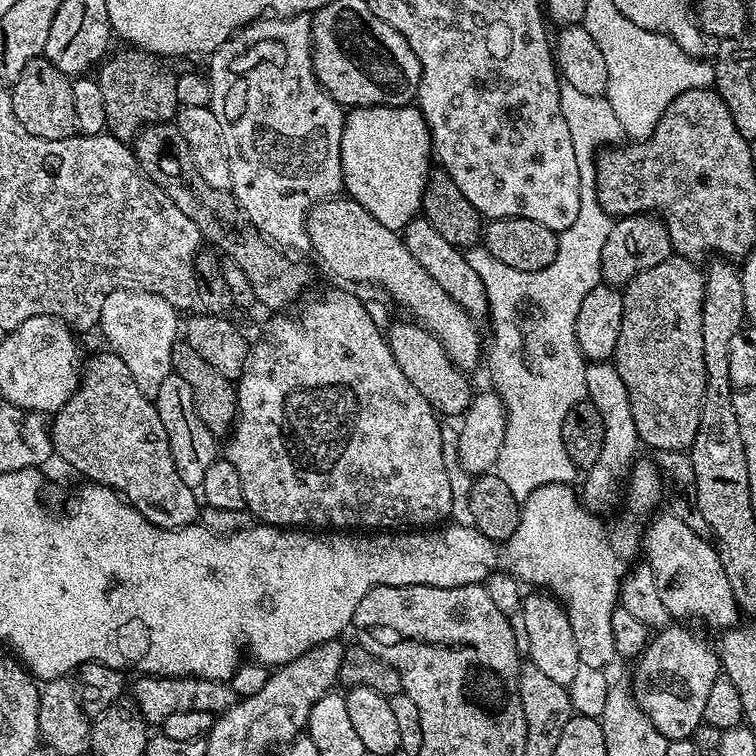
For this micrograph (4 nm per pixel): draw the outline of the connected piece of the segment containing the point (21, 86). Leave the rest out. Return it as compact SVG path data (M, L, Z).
M35 56L26 62L22 74L18 74L18 82L12 84L10 91L14 118L18 118L18 122L30 130L30 134L47 140L61 140L77 135L72 80L43 56Z

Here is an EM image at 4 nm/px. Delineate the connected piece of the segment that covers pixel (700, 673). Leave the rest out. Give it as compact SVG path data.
M669 626L661 628L648 641L648 647L639 657L640 665L636 668L636 677L630 683L630 691L636 697L636 704L654 722L654 726L662 735L670 740L687 740L695 737L696 727L704 724L706 697L710 695L714 682L720 675L720 657L717 649L712 648L700 636L695 636L688 626Z

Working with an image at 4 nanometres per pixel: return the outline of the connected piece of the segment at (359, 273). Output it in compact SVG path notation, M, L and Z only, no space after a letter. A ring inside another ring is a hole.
M329 198L316 204L308 212L308 243L311 251L316 251L316 256L333 272L336 276L341 276L344 280L353 280L356 284L377 284L380 288L385 288L394 299L400 304L405 304L413 312L415 319L423 324L429 332L434 333L442 342L442 346L448 351L448 357L462 370L469 370L476 363L482 360L482 350L480 354L480 332L476 329L477 321L468 312L464 311L422 266L410 250L406 250L401 233L395 228L382 226L374 214L370 214L358 202L351 198Z

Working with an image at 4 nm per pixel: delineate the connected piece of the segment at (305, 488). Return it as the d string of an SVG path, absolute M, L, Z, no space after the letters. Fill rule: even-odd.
M332 288L329 292L322 293L317 300L310 300L303 304L299 305L299 308L301 308L297 316L284 316L288 314L273 315L276 317L265 326L264 333L260 336L260 341L257 344L255 341L251 345L248 363L244 365L244 372L240 375L240 379L236 384L236 422L234 431L226 440L226 443L228 443L226 459L232 463L234 470L238 470L238 479L242 481L244 508L257 521L279 526L285 530L400 530L405 526L436 526L441 522L447 521L451 517L451 486L450 477L447 474L446 465L443 461L442 434L440 433L442 420L436 409L430 406L430 402L426 402L426 398L422 394L418 394L418 390L414 390L414 382L410 382L410 378L406 378L406 374L402 374L402 370L398 370L398 362L394 362L394 354L390 350L385 333L382 331L382 328L380 332L379 326L372 321L372 316L368 313L367 306L354 293L343 292L340 288Z

